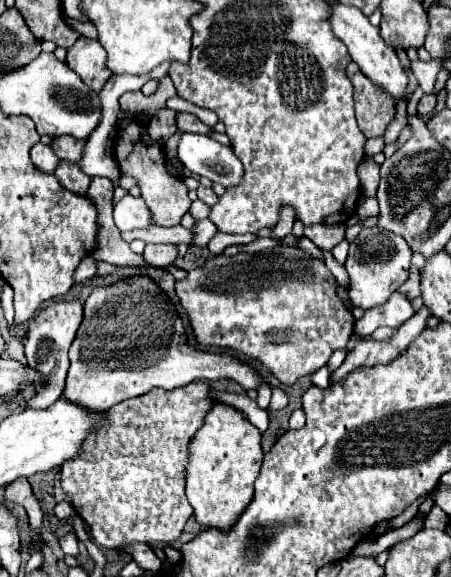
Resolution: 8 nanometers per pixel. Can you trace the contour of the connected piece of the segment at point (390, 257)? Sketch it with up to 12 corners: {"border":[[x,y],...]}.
{"border":[[364,228],[344,268],[348,296],[368,310],[408,278],[412,250],[384,228]]}

